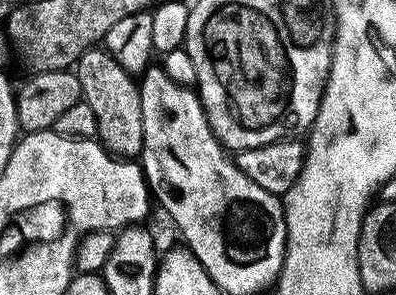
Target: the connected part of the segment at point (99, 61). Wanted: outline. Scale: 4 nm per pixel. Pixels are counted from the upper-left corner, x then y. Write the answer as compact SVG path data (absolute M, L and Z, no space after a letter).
M104 49L85 52L73 68L81 85L82 102L93 109L97 142L108 155L135 161L143 154L143 118L138 84Z

